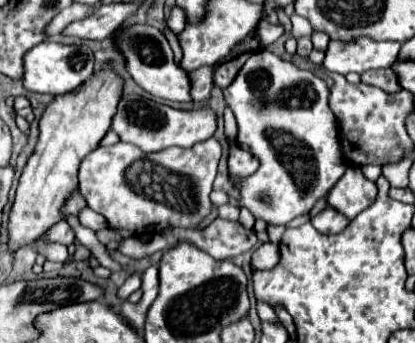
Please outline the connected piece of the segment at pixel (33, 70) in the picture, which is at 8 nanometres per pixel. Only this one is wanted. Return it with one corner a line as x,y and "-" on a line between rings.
41,42
23,56
23,88
43,94
65,94
81,86
93,74
93,52
87,44
57,44

